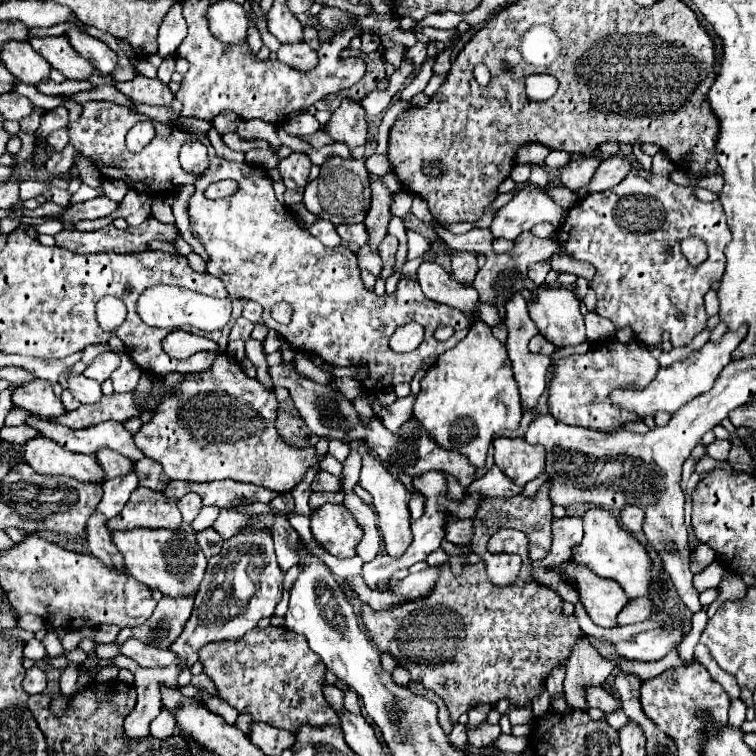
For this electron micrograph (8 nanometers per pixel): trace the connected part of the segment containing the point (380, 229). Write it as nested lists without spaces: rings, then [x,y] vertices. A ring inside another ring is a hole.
[[[381,181],[371,183],[371,209],[365,219],[371,249],[377,249],[383,237],[387,235],[387,225],[393,217],[391,203],[393,203],[393,193]]]

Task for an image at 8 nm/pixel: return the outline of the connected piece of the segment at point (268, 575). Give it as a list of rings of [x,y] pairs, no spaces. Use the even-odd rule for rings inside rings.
[[[243,531],[233,539],[225,541],[219,555],[209,559],[205,577],[195,595],[195,607],[189,623],[185,625],[179,639],[173,643],[173,653],[177,661],[185,661],[189,667],[199,659],[199,649],[207,643],[221,639],[239,639],[249,629],[253,629],[263,617],[273,617],[277,603],[283,595],[283,575],[277,565],[273,551],[273,537],[265,531]],[[247,573],[247,581],[255,583],[255,593],[249,599],[235,599],[237,577]]]

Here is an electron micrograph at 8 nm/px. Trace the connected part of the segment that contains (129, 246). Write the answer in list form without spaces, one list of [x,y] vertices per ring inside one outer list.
[[[153,217],[145,219],[139,227],[127,227],[125,231],[119,231],[113,225],[107,225],[97,231],[65,229],[59,235],[55,235],[59,247],[65,247],[77,253],[101,253],[101,251],[133,253],[133,251],[149,249],[147,243],[153,239],[169,241],[175,237],[179,237],[175,225],[159,223]]]

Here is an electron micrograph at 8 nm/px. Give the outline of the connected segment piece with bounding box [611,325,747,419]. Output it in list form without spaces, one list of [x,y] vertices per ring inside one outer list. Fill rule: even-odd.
[[[743,325],[743,327],[737,329],[737,331],[725,331],[719,341],[709,341],[709,343],[705,343],[701,349],[693,351],[687,359],[675,361],[675,363],[671,363],[669,367],[659,369],[657,377],[655,377],[645,389],[641,389],[641,391],[633,391],[633,389],[613,391],[613,395],[611,395],[613,403],[615,403],[617,407],[621,407],[621,409],[635,411],[641,419],[647,417],[647,415],[653,417],[657,411],[669,411],[669,413],[679,411],[679,409],[681,409],[683,405],[687,405],[691,399],[707,393],[707,391],[713,387],[713,383],[715,383],[717,375],[721,373],[721,369],[723,369],[727,363],[731,363],[731,353],[733,353],[735,347],[745,339],[745,335],[747,335],[747,329],[745,329],[745,327],[747,327],[747,325]]]

